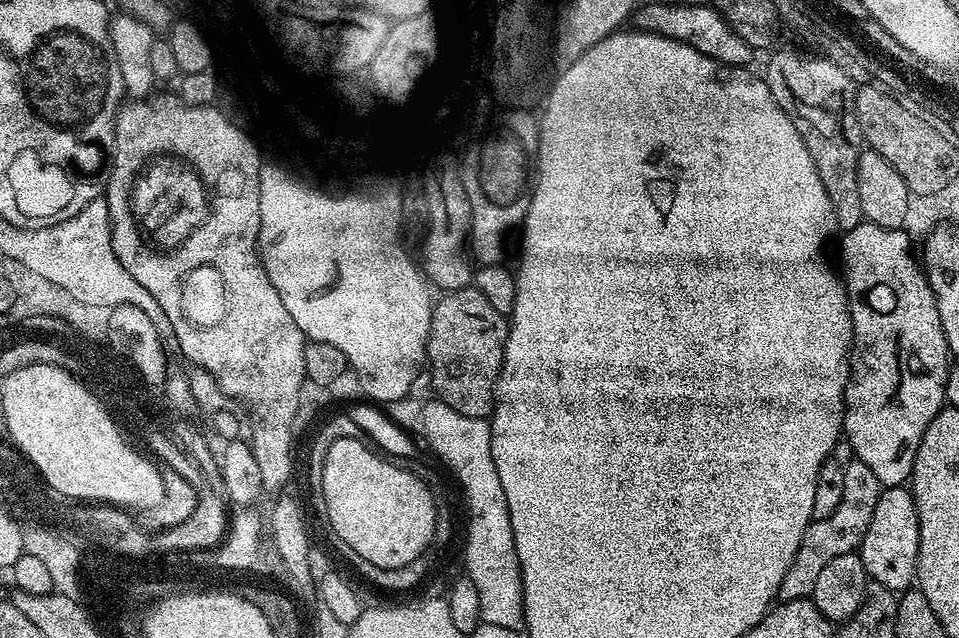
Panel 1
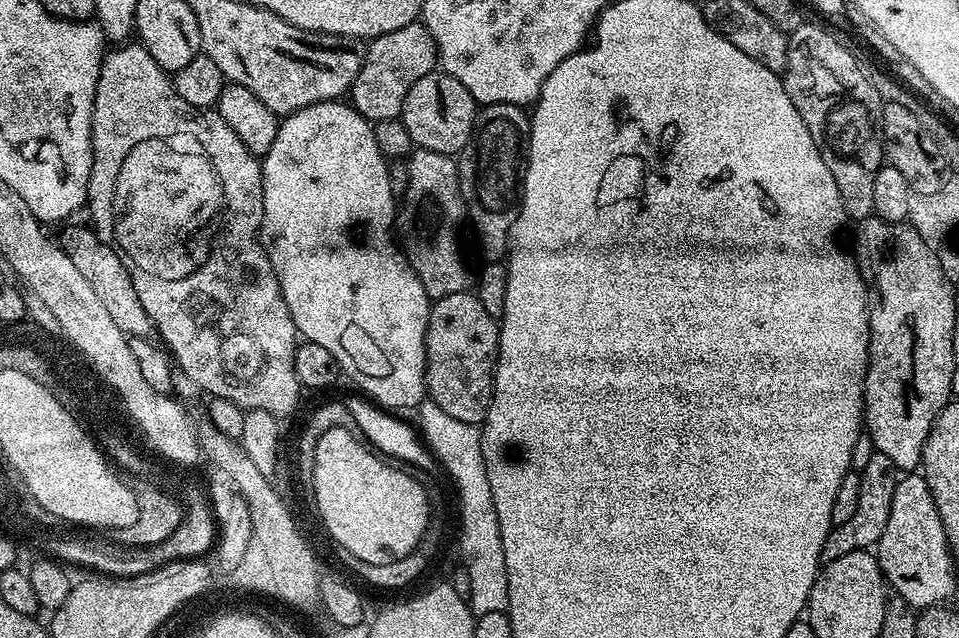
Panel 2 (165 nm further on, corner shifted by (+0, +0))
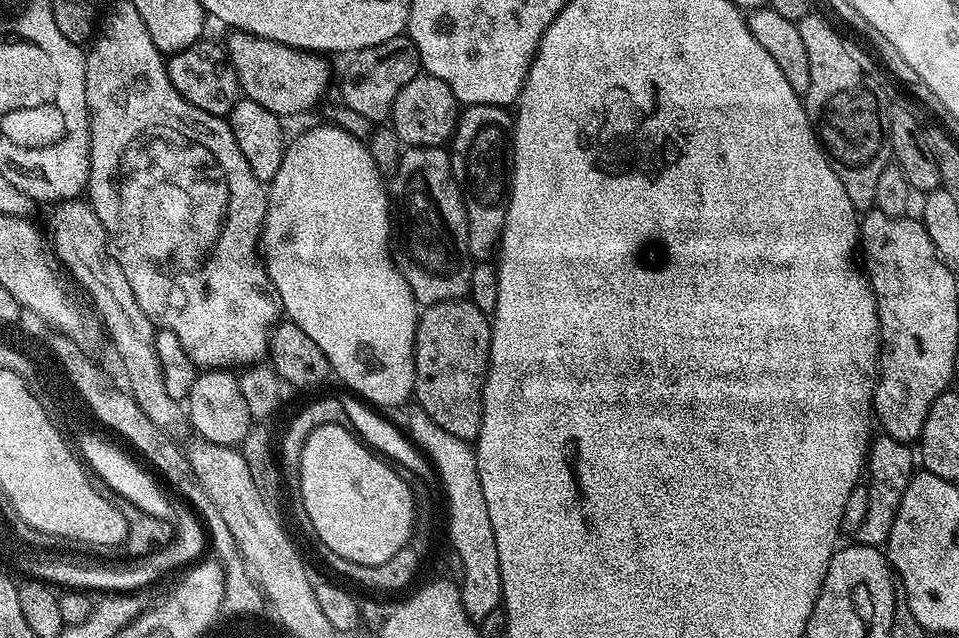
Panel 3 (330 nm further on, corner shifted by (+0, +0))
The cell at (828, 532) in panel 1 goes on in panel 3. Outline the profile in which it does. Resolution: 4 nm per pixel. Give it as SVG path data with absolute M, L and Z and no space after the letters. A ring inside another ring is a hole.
M883 434L873 439L868 449L866 465L866 483L870 494L869 509L866 510L866 519L862 521L862 526L858 526L854 534L855 543L865 544L871 548L887 545L890 526L894 526L894 514L898 514L902 494L906 494L906 486L911 482L917 464L918 460L913 449L902 441Z

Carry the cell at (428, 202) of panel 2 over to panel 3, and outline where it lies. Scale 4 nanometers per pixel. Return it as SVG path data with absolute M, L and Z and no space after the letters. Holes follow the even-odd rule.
M443 147L403 149L397 170L390 176L390 232L394 237L394 259L417 305L441 304L467 297L474 267L468 254L468 209L460 183L452 172L452 157Z

